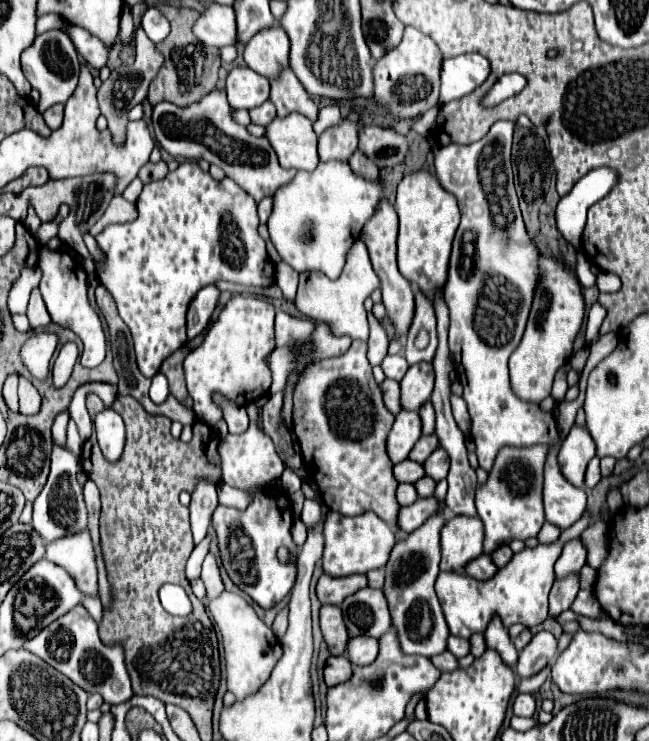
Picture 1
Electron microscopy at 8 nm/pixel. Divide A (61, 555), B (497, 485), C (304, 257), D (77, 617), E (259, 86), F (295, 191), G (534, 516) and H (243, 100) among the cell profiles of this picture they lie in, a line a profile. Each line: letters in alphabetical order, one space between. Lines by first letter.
A
B G
C F
D
E H

